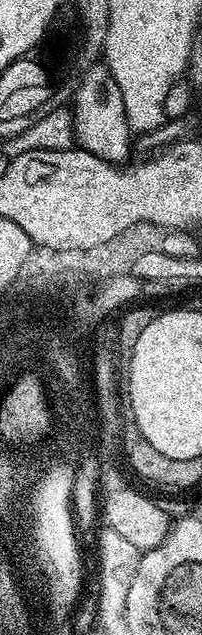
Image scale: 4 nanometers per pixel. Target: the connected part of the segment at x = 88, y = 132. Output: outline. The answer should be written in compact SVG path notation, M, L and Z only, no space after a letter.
M95 64L99 65L93 66L84 77L82 74L73 90L74 140L78 148L97 155L103 161L119 163L130 155L131 145L133 149L133 132L126 121L121 87L117 87L106 64Z

